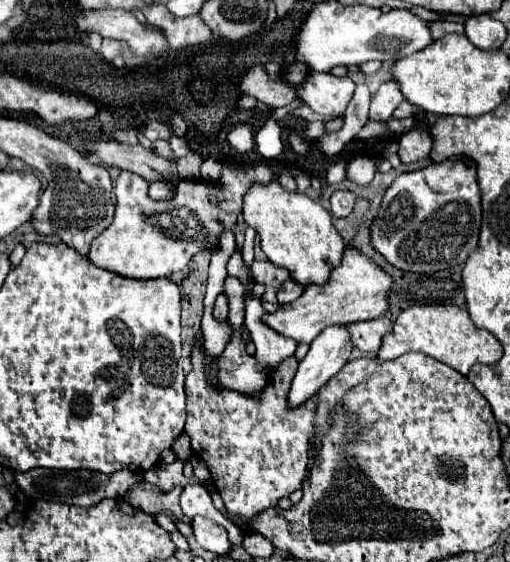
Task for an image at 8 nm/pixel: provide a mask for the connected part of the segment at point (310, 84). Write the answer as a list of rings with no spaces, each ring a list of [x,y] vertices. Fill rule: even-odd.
[[[311,72],[305,82],[295,86],[297,96],[309,104],[317,114],[323,114],[327,118],[337,118],[345,112],[351,96],[353,96],[355,84],[349,76],[337,78],[333,74],[315,74]]]

